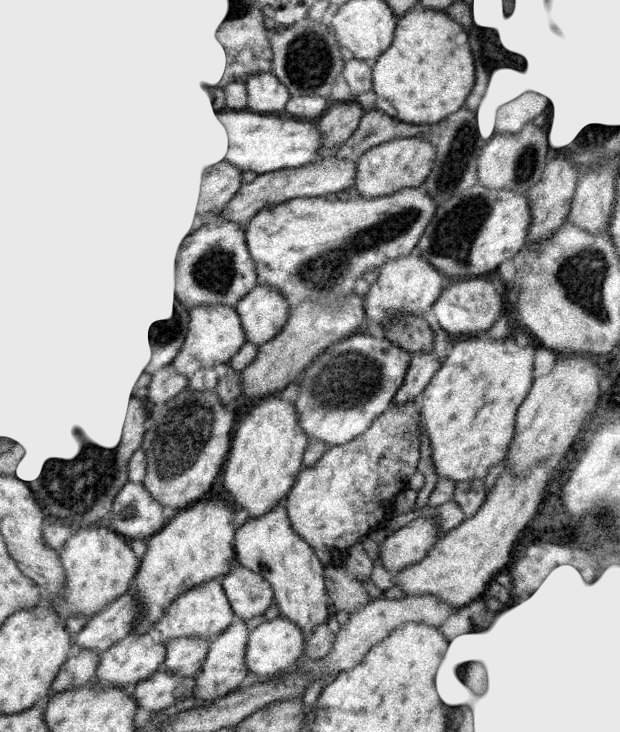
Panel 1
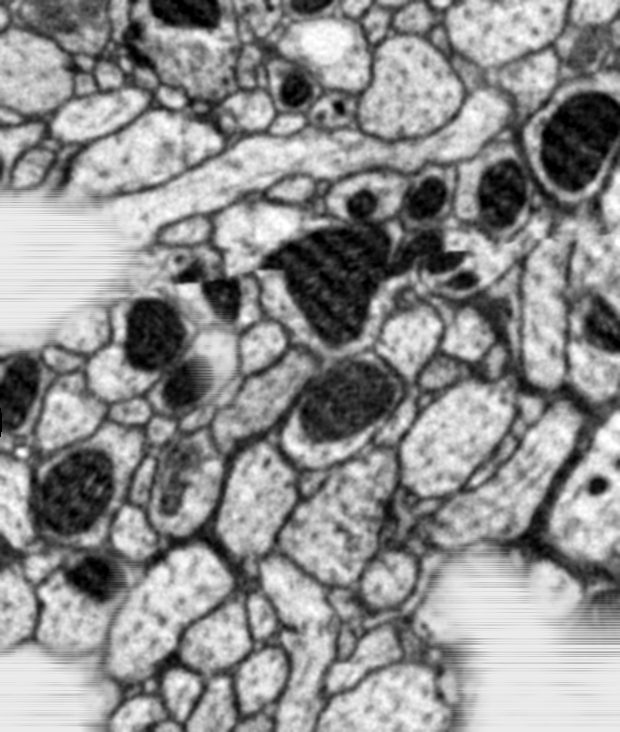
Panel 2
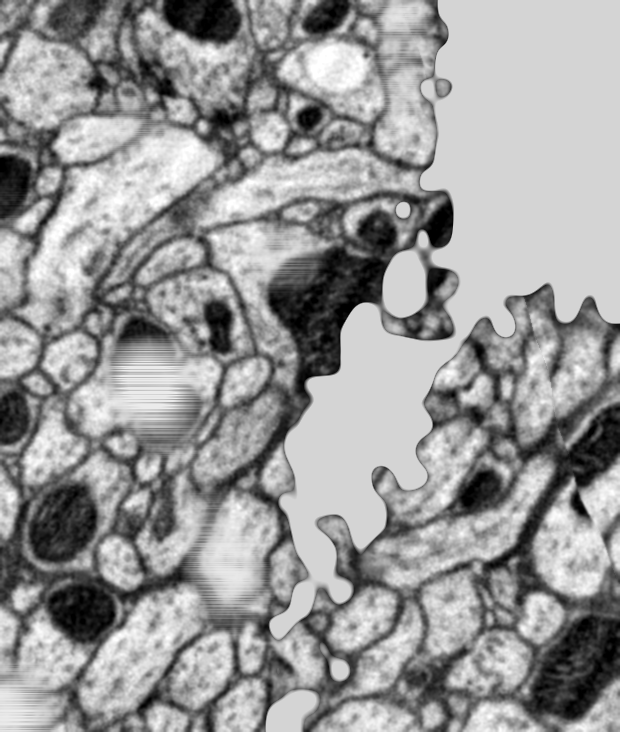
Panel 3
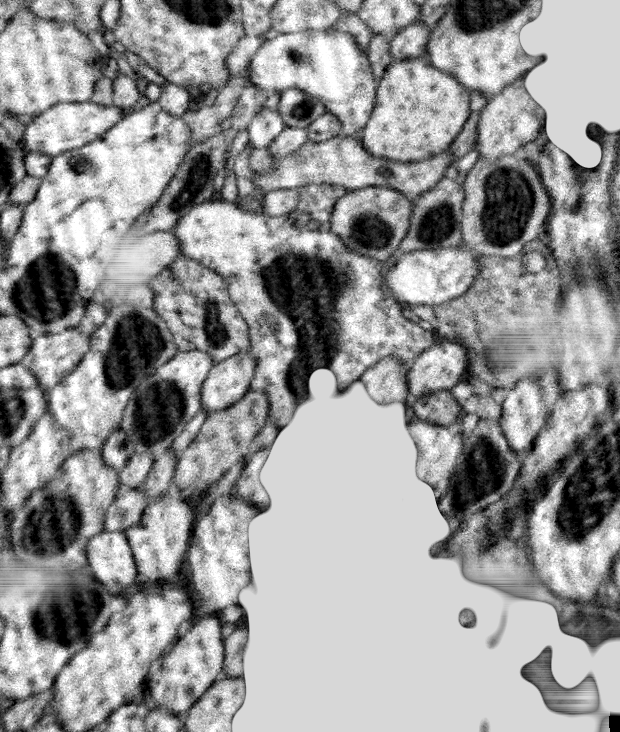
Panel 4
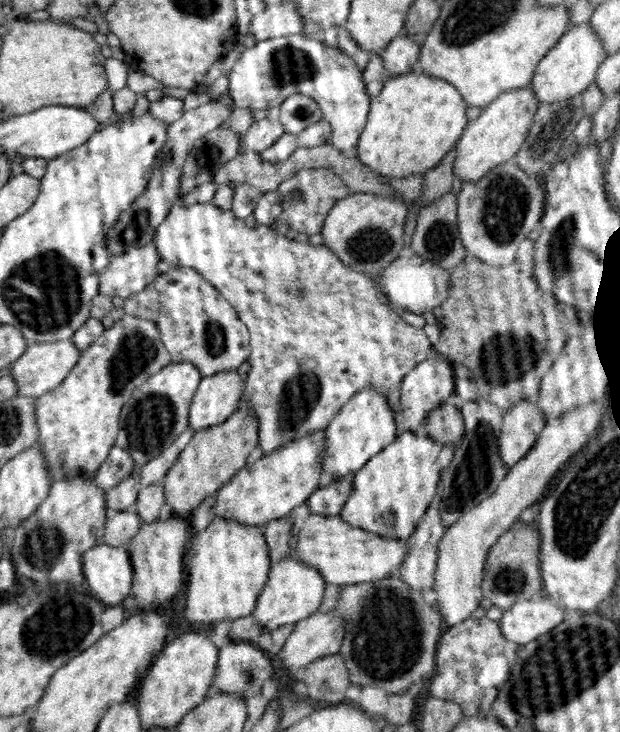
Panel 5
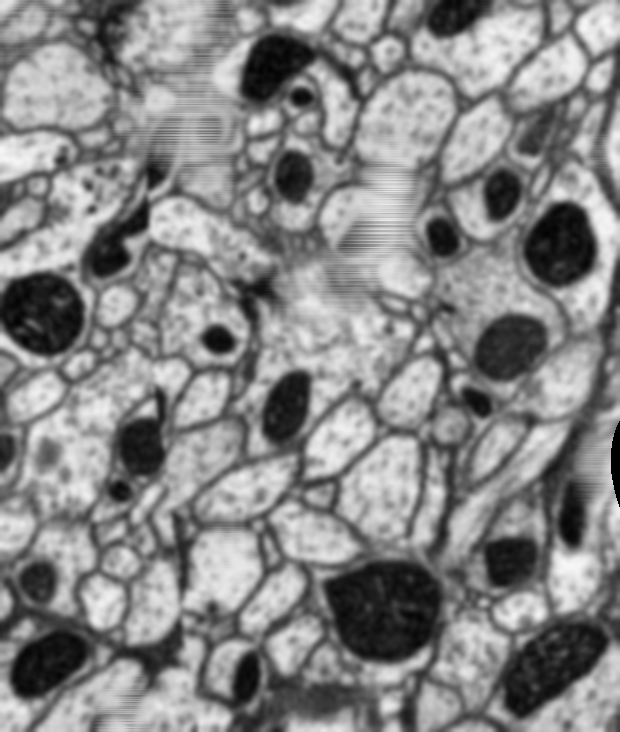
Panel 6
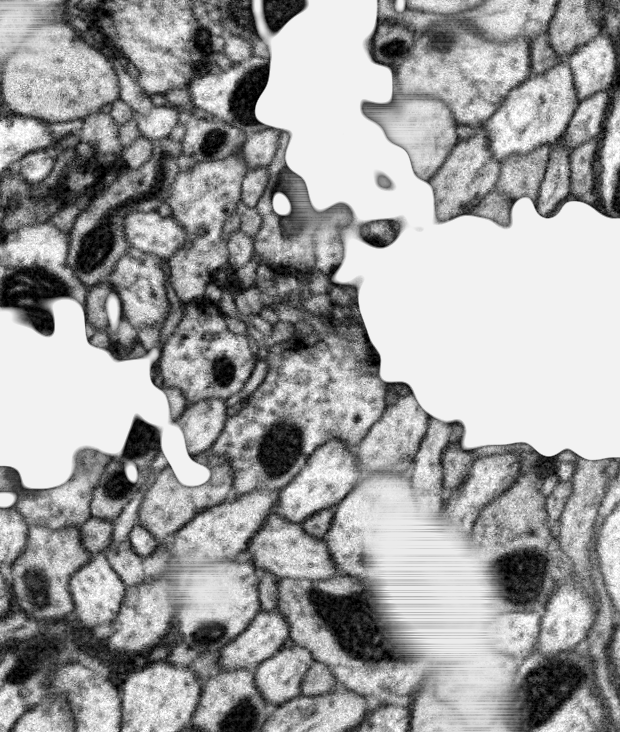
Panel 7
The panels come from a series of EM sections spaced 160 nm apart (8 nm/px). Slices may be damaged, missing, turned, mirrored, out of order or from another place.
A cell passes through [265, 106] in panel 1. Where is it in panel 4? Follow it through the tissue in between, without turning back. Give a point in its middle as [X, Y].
[266, 125]

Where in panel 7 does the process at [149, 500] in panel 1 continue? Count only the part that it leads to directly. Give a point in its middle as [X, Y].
[98, 593]

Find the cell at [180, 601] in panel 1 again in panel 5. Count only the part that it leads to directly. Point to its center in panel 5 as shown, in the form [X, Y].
[179, 680]

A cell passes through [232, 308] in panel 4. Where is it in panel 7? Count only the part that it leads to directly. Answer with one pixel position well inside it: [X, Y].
[203, 359]

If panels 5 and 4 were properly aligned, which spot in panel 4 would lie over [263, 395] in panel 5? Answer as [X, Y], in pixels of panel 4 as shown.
[263, 395]

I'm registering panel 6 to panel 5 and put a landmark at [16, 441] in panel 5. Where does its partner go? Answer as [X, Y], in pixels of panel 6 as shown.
[17, 458]

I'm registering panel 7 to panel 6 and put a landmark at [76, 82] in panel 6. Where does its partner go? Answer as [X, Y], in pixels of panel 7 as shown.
[75, 65]

